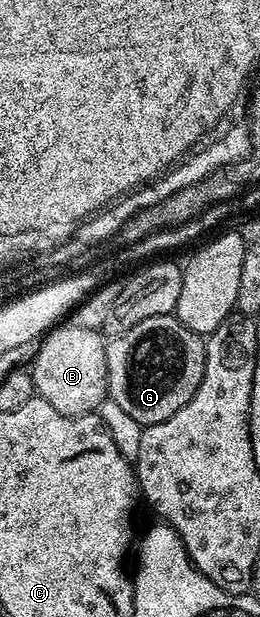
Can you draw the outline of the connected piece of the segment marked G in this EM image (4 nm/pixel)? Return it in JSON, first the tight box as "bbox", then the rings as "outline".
{"bbox":[106,315,205,427],"outline":[[[176,315],[143,319],[143,323],[135,323],[131,331],[116,334],[106,344],[107,375],[109,376],[109,397],[133,420],[134,425],[142,427],[163,423],[163,419],[171,419],[179,407],[187,407],[187,403],[199,391],[199,383],[203,383],[205,374],[205,342],[202,334],[188,329]]]}

